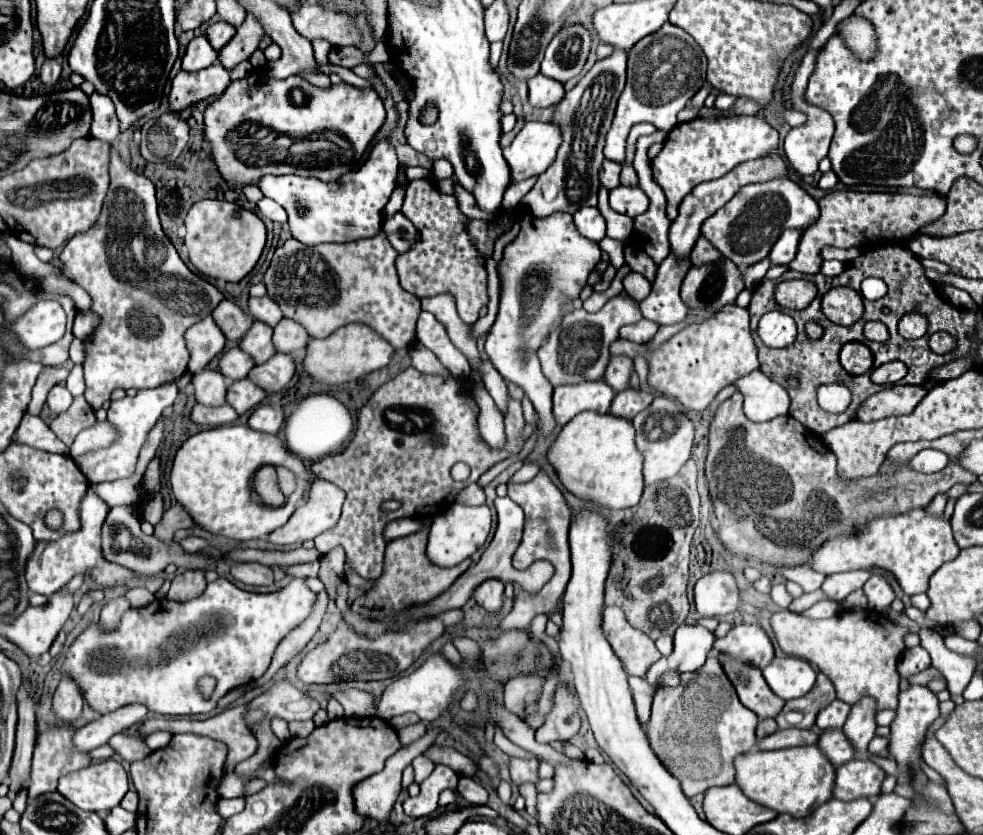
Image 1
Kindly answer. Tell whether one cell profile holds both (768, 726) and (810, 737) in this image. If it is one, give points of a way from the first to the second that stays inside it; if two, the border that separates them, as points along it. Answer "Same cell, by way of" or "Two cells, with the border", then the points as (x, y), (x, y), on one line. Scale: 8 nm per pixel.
Two cells, with the border (757, 742), (760, 742), (761, 740), (763, 740), (763, 738), (766, 738), (771, 734), (774, 734), (778, 729)

